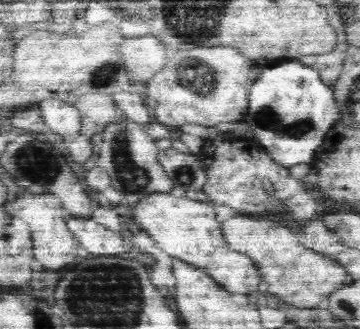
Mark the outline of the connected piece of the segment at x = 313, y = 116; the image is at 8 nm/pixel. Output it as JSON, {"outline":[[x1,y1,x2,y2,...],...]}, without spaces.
{"outline":[[295,59,287,60,285,64,271,64,267,70,263,70,253,82,249,94,249,106,246,120,247,125,253,131,253,140,258,146,268,154,271,161,276,162,279,166,289,169,295,164,307,164,313,160,313,152,321,144,321,138,325,136,325,130,329,130,329,122,337,120,337,109,331,87,326,86,320,81,319,75,310,66,299,64]]}

